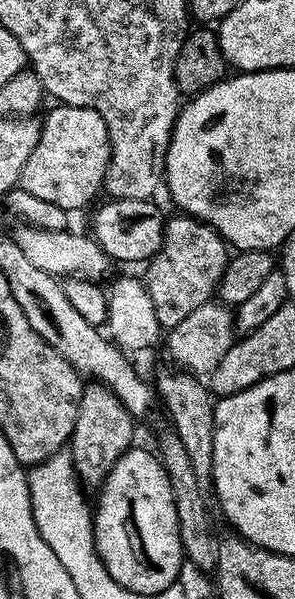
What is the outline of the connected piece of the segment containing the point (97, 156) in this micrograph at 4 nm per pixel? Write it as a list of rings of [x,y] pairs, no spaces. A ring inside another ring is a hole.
[[[54,104],[48,110],[46,118],[41,119],[40,140],[36,140],[36,148],[32,148],[28,164],[24,164],[20,186],[32,192],[32,196],[56,204],[56,208],[73,212],[88,205],[98,190],[103,189],[110,163],[108,128],[100,112],[92,108]]]

